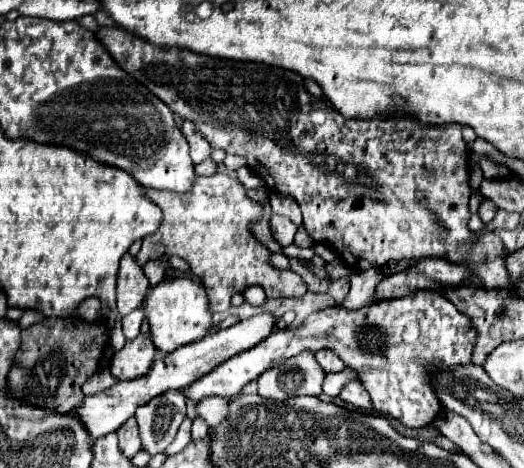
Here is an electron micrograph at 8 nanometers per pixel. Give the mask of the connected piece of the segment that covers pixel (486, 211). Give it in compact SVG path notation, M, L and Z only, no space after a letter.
M487 197L481 199L481 207L479 207L479 217L483 223L489 223L497 213L497 207L493 205L493 201L489 201Z

